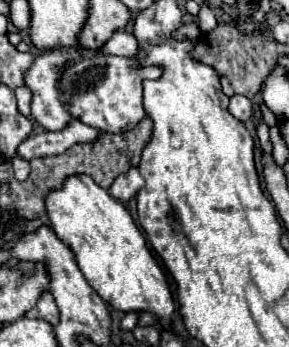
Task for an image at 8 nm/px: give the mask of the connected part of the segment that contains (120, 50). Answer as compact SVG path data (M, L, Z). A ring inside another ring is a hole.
M116 32L104 46L102 54L116 54L116 56L136 56L140 50L140 42L134 38L132 32Z

